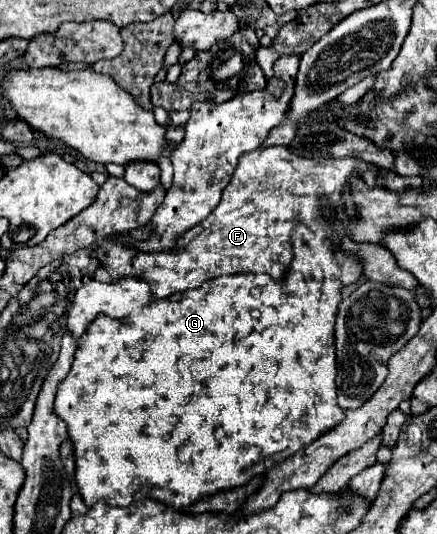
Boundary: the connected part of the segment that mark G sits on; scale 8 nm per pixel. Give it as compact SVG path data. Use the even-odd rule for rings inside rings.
M297 225L293 231L293 253L295 259L281 281L273 281L269 275L251 275L251 273L217 277L201 285L201 289L189 289L169 299L153 301L137 315L129 315L125 319L111 319L99 315L87 327L87 333L83 333L81 339L77 341L77 351L71 371L59 383L55 395L55 413L67 425L69 441L73 443L73 453L75 453L75 481L79 495L83 497L87 507L93 507L97 501L105 501L113 507L129 507L133 501L155 499L173 505L175 509L187 509L195 505L199 499L205 499L219 491L231 491L247 485L255 477L255 465L257 465L257 475L267 473L273 465L279 465L281 461L289 459L299 449L311 445L327 429L333 429L343 421L343 409L337 405L335 399L337 371L335 371L335 345L333 345L333 325L343 289L339 281L341 269L335 261L331 243L323 231L313 233L305 225ZM251 311L259 311L259 319L255 319Z

